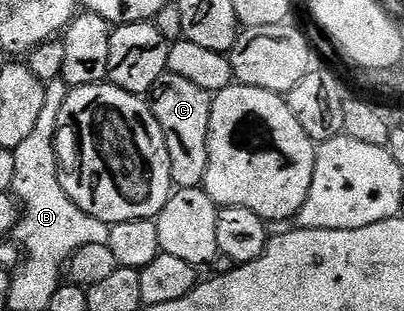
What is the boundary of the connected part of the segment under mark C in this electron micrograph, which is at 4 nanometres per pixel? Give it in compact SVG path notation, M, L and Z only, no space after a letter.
M167 72L160 76L160 80L156 80L148 101L150 111L156 116L168 144L174 186L184 190L201 187L206 181L208 168L208 124L212 112L212 95L197 84L184 80L184 76Z

